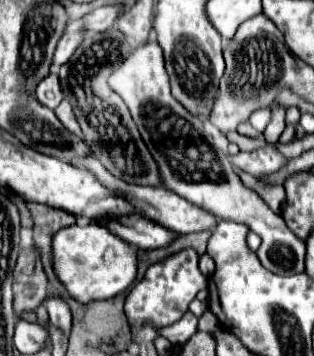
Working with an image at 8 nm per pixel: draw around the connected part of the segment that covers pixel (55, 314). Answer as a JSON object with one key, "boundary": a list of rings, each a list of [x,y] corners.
{"boundary":[[[47,297],[45,305],[47,305],[47,311],[49,311],[51,325],[61,329],[65,335],[69,335],[69,331],[71,331],[71,311],[65,305],[65,301],[59,299],[59,297]]]}

